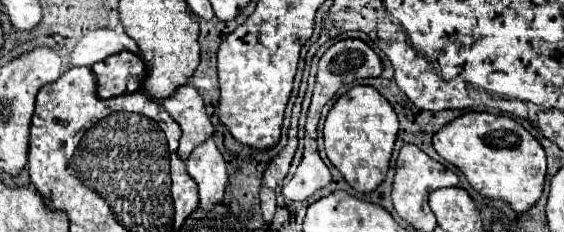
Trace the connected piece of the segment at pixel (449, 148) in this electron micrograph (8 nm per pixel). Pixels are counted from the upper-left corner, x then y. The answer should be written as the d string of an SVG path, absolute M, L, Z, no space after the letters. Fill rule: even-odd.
M468 112L446 124L432 138L434 150L452 166L456 166L470 182L470 186L486 198L506 200L516 212L526 212L542 196L546 180L546 154L540 142L516 120L490 112Z

